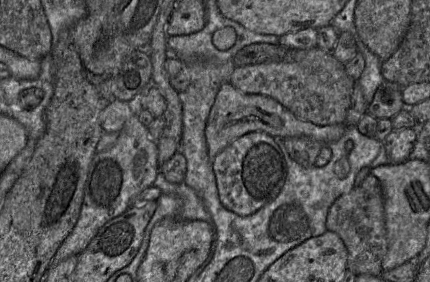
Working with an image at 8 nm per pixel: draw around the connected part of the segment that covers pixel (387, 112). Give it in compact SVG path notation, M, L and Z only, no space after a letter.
M384 81L376 90L367 113L379 119L392 118L404 108L402 87L390 81Z

